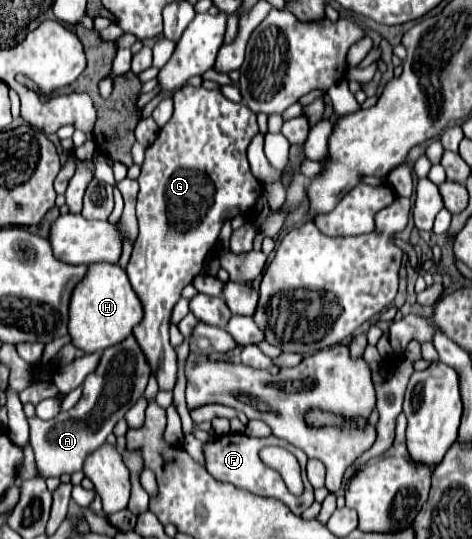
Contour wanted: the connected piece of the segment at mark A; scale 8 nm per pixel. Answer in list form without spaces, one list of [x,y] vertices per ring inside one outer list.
[[[126,338],[120,346],[110,346],[102,352],[100,366],[84,380],[82,398],[74,408],[62,412],[52,420],[28,418],[30,422],[30,438],[34,448],[36,462],[36,478],[48,480],[52,476],[60,478],[62,474],[74,474],[84,470],[84,460],[88,454],[98,450],[114,424],[124,418],[130,406],[144,394],[144,388],[150,378],[150,366],[144,362],[144,354],[140,346],[136,346],[134,338]]]

